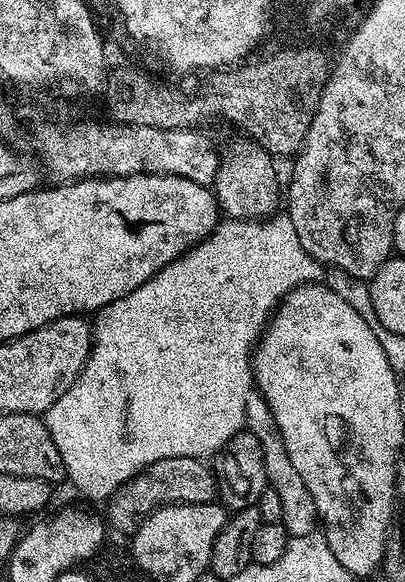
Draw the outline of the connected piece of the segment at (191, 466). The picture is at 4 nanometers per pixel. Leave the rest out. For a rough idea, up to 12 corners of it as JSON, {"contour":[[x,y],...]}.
{"contour":[[163,457],[107,500],[110,528],[132,532],[167,505],[212,503],[204,458]]}

